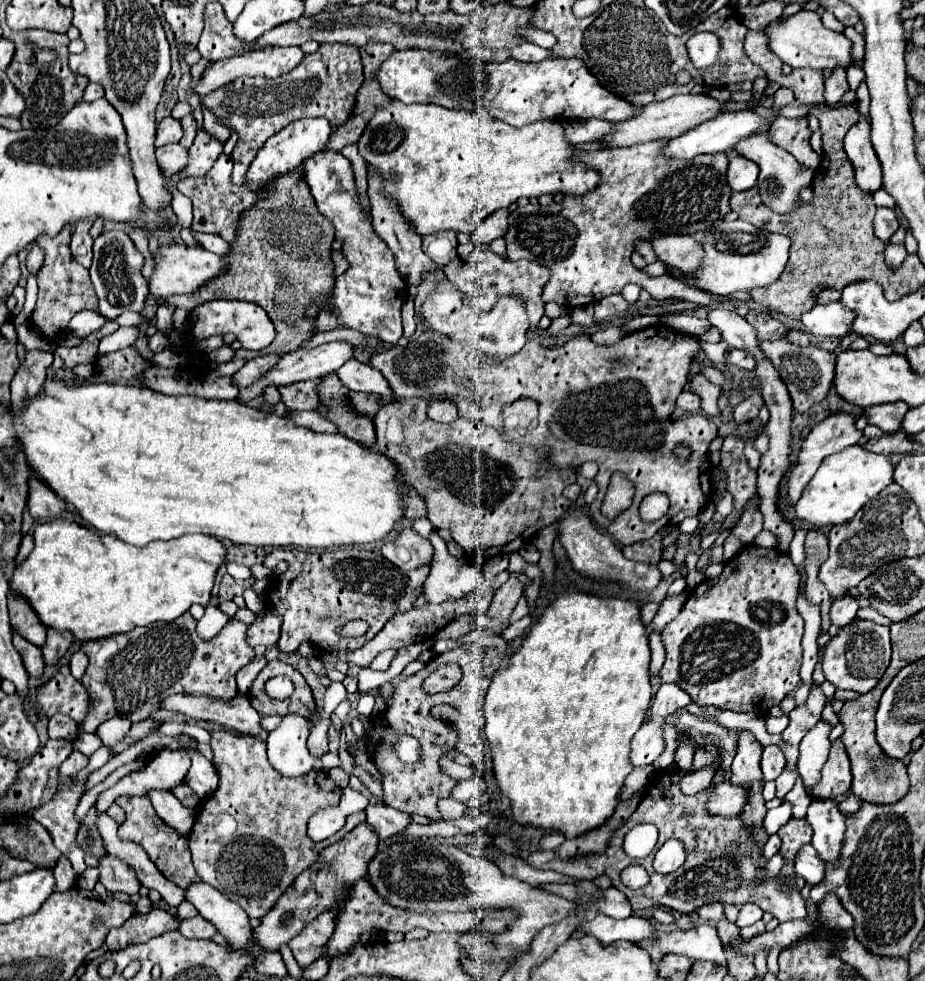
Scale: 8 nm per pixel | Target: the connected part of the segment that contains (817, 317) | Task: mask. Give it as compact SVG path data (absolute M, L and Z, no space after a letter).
M828 303L828 305L816 305L812 311L802 315L804 327L822 337L844 337L850 333L854 313L850 309L844 309L840 303Z

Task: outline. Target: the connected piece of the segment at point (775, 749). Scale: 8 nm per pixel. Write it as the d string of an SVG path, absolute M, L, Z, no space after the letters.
M780 745L764 747L764 753L762 753L762 773L764 773L766 781L774 781L780 775L780 771L784 769L784 765L786 765L786 759L784 759L784 753L782 753Z

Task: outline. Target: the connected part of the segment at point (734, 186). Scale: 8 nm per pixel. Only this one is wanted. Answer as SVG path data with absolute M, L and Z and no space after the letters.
M730 155L730 165L728 165L728 185L732 191L746 191L756 185L758 179L758 169L752 161L740 155Z

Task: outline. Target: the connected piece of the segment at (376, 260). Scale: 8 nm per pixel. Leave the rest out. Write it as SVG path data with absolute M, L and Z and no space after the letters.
M334 149L318 151L304 163L304 181L308 183L318 211L334 225L336 241L342 243L342 255L350 267L336 277L332 293L328 297L328 309L322 309L314 331L324 333L338 327L350 327L364 335L378 337L386 343L398 343L402 337L400 307L404 303L406 283L396 267L396 259L388 245L372 229L370 217L364 213L358 193L352 163Z

